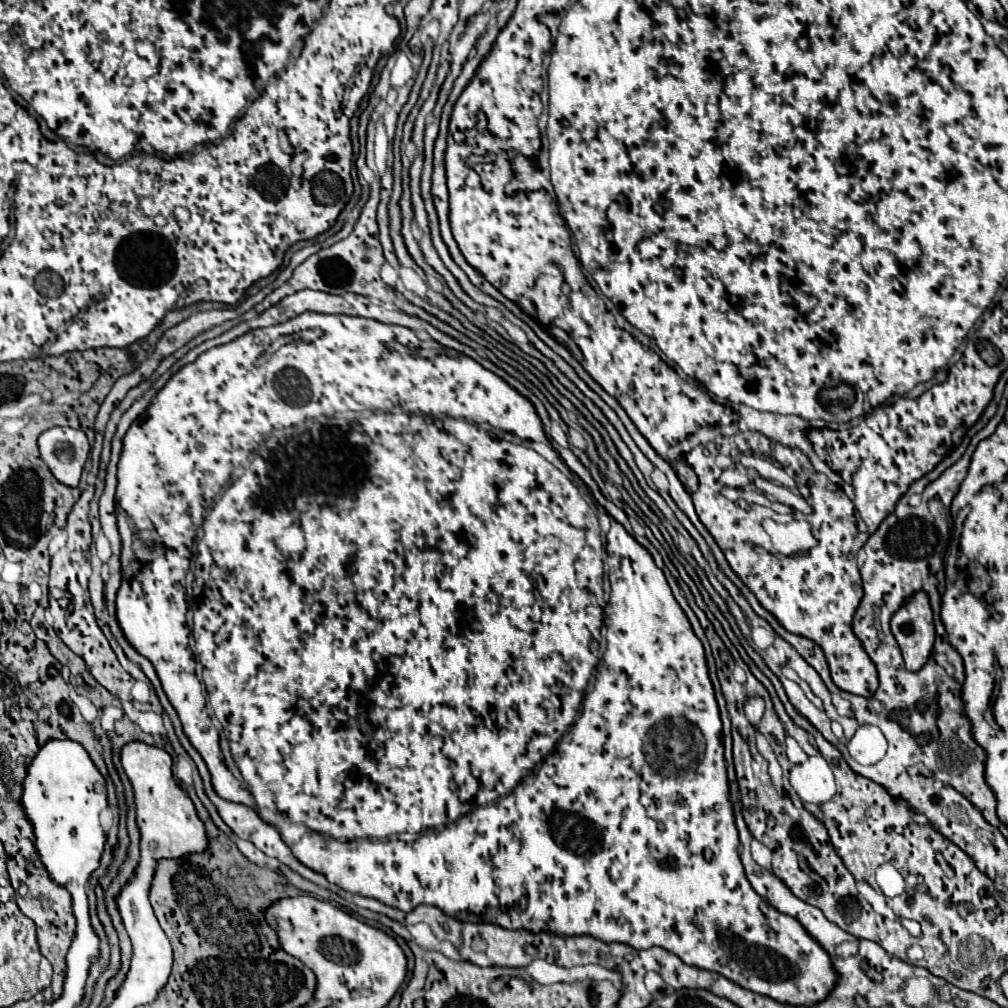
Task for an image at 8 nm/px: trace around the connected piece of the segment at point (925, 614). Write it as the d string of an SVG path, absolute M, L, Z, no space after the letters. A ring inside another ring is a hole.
M919 591L907 599L907 603L893 615L891 629L901 645L907 669L919 671L931 656L935 640L933 613L927 593ZM905 627L911 631L905 633Z

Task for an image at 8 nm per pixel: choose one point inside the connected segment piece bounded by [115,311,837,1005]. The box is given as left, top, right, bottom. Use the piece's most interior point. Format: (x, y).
(433, 629)

